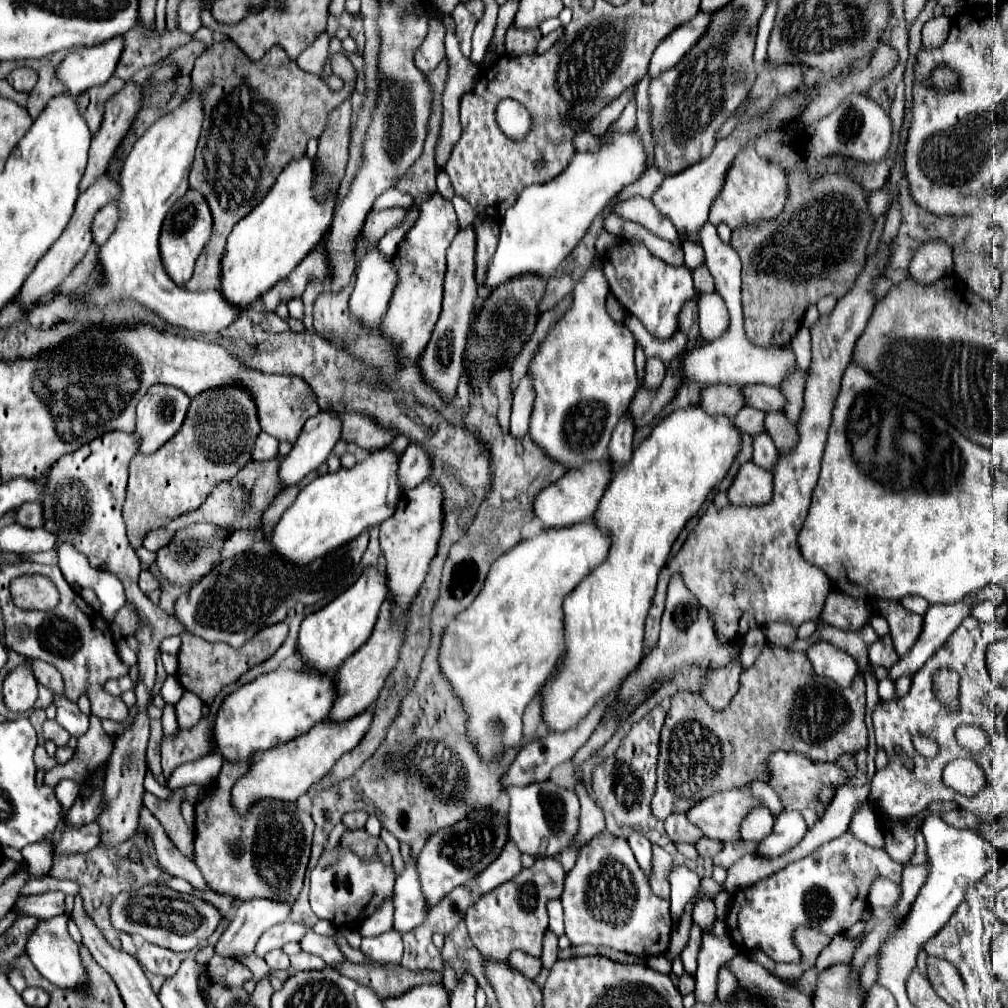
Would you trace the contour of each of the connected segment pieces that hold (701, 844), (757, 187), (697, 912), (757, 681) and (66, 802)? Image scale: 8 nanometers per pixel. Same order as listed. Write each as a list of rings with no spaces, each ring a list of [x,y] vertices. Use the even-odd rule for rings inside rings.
[[[701,838],[697,844],[695,844],[695,848],[697,848],[697,852],[699,852],[699,856],[703,856],[703,858],[713,858],[721,848],[723,848],[723,844],[719,844],[719,842],[715,842],[715,840],[709,840],[709,838]]]
[[[749,146],[747,150],[743,150],[737,156],[735,166],[727,174],[725,186],[723,186],[719,198],[715,200],[715,204],[711,206],[709,222],[713,226],[727,224],[731,230],[735,230],[741,224],[751,224],[755,220],[775,218],[783,210],[785,200],[787,200],[787,178],[783,174],[783,170],[779,170],[777,164],[767,162],[765,158],[757,156],[753,152],[753,148]]]
[[[706,897],[702,899],[703,900],[696,903],[692,914],[692,919],[704,931],[708,931],[716,918],[716,907],[714,900],[710,900]]]
[[[765,644],[763,652],[755,660],[755,664],[751,668],[743,670],[739,692],[735,694],[735,698],[731,700],[731,704],[725,710],[711,710],[711,706],[701,696],[689,694],[685,690],[679,690],[671,698],[671,708],[667,712],[667,718],[665,718],[665,724],[663,724],[663,730],[661,730],[661,752],[659,752],[659,762],[657,762],[657,786],[655,786],[655,794],[653,794],[653,800],[651,800],[651,812],[653,812],[655,818],[665,820],[673,812],[687,812],[691,806],[695,806],[703,798],[709,798],[715,792],[747,786],[753,780],[761,780],[761,782],[767,784],[769,778],[771,778],[771,772],[767,770],[767,758],[775,750],[785,750],[785,752],[793,750],[793,752],[807,754],[811,760],[825,760],[825,762],[837,762],[841,756],[853,756],[855,752],[867,748],[867,730],[865,730],[863,718],[865,718],[865,682],[863,682],[863,676],[857,676],[849,688],[841,688],[841,686],[837,686],[835,682],[831,682],[827,678],[815,676],[805,652],[791,652],[791,650],[775,646],[775,644]]]
[[[69,779],[61,780],[55,787],[55,795],[65,813],[74,804],[79,795],[80,786]]]

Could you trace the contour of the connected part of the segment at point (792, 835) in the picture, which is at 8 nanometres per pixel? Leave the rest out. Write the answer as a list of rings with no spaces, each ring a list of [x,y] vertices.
[[[785,810],[775,818],[773,832],[761,842],[757,854],[765,858],[777,858],[787,850],[791,850],[795,844],[799,844],[805,832],[807,832],[807,824],[803,816],[799,812]]]

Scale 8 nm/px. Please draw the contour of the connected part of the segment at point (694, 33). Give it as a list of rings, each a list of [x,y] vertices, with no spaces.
[[[699,12],[691,22],[685,22],[683,26],[677,26],[655,50],[649,66],[649,76],[655,78],[657,74],[673,68],[687,52],[689,48],[703,36],[703,32],[709,26],[709,14]]]

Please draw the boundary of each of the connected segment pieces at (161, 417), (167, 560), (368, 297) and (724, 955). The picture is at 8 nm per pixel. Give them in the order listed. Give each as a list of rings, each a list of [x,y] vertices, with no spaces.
[[[155,384],[137,404],[137,424],[151,424],[149,434],[153,440],[171,440],[179,432],[189,404],[191,398],[183,390]]]
[[[193,524],[181,530],[169,546],[157,550],[157,566],[161,568],[161,574],[167,576],[171,582],[197,582],[217,564],[221,546],[223,542],[217,538],[217,528],[213,528],[211,524]]]
[[[360,240],[356,249],[356,283],[353,296],[351,296],[351,312],[363,320],[363,324],[367,326],[377,326],[381,322],[381,318],[387,312],[387,306],[391,302],[391,294],[397,286],[397,270],[393,266],[391,258],[385,258],[377,248],[370,246],[364,248],[363,240]]]
[[[703,934],[703,944],[697,958],[695,972],[695,996],[703,1004],[711,1004],[717,998],[717,975],[719,968],[739,952],[731,938],[717,938]]]

